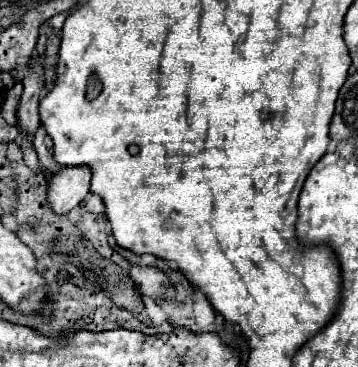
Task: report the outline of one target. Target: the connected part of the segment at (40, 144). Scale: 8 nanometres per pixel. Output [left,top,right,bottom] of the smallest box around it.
[34,127,62,173]

